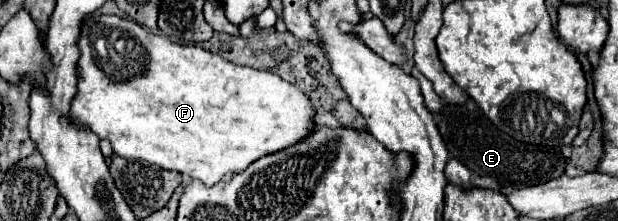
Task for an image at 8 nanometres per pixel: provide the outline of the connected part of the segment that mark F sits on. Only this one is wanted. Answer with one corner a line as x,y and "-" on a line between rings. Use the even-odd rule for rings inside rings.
88,16
82,24
78,46
82,52
78,62
80,82
78,94
72,100
72,118
78,126
88,126
94,134
108,140
118,156
146,160
214,186
226,174
238,174
258,158
302,142
314,130
316,112
300,88
286,84
286,80
272,72
234,66
198,46
176,44
146,32
134,21
118,16
-
130,38
144,50
144,56
138,60
130,58

